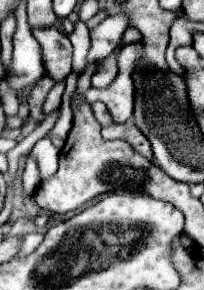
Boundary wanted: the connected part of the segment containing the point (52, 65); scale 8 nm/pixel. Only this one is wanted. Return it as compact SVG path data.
M54 26L32 30L32 34L44 50L44 64L48 74L54 80L66 78L72 70L72 44L68 36L58 32Z

